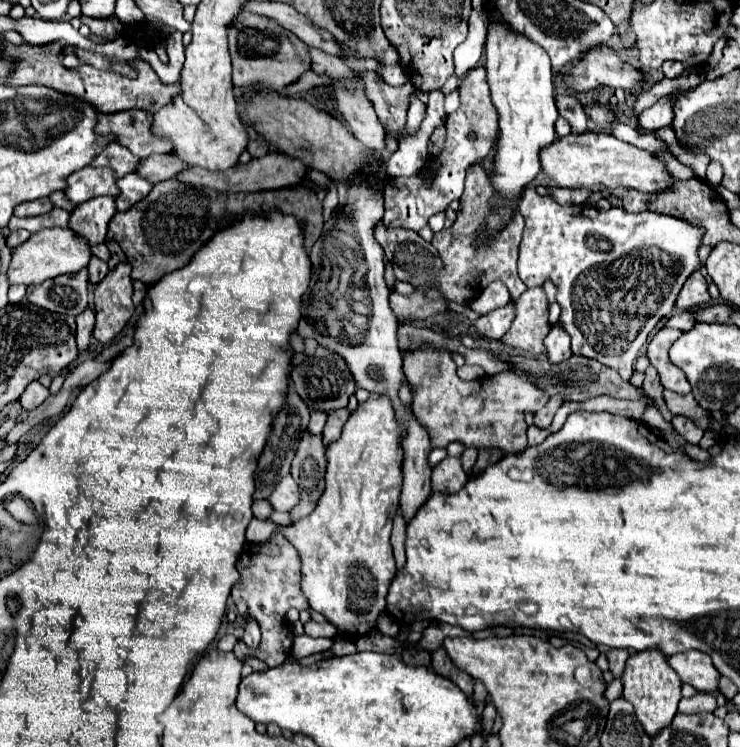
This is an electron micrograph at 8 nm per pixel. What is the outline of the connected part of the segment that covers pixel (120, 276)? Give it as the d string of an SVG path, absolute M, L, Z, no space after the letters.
M119 264L95 288L97 322L93 336L101 344L109 344L131 320L135 306L131 302L131 266Z

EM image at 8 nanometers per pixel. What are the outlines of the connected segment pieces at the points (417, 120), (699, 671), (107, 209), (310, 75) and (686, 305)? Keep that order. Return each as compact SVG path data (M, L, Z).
M413 94L411 96L411 106L409 106L409 116L407 116L407 132L415 134L419 124L423 122L423 118L425 118L425 104Z
M689 650L681 654L673 654L669 658L671 668L679 674L679 678L699 692L717 692L719 672L711 664L711 658L705 652Z
M113 196L91 198L73 210L69 226L79 232L79 236L87 238L91 246L101 244L103 236L107 234L107 224L115 212L117 208Z
M308 70L297 82L287 86L286 92L288 95L297 95L321 85L331 85L331 79L326 75L318 75L312 70Z
M695 272L695 276L689 276L687 284L681 288L675 306L679 310L691 310L697 306L705 306L709 302L711 302L711 298L707 292L707 282L701 276L701 272Z

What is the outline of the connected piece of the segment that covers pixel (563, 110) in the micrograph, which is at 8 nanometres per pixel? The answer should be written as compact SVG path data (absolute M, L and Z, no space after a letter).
M559 94L557 96L557 112L569 122L571 134L583 134L589 130L587 118L583 116L583 106L575 96L571 96L571 94L561 96Z

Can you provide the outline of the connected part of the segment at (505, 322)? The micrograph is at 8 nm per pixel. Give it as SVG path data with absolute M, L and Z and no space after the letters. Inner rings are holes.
M507 304L507 308L499 308L499 310L493 310L493 312L485 314L485 316L481 316L481 318L477 318L475 320L475 328L485 338L499 340L509 330L511 320L513 320L513 314L515 312L513 312L511 304Z

